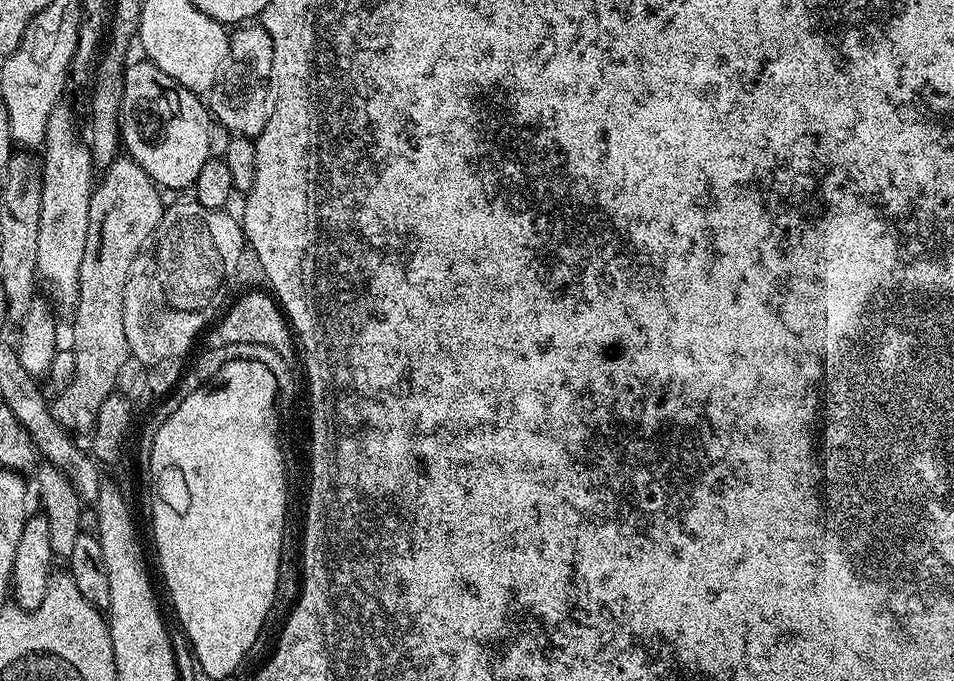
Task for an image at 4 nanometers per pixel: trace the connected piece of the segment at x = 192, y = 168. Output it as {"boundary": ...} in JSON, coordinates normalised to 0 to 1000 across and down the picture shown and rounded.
{"boundary":[[[146,85],[130,101],[130,131],[128,132],[128,156],[126,157],[126,204],[128,217],[137,229],[155,260],[169,278],[197,276],[205,269],[209,251],[221,231],[219,192],[223,182],[219,160],[209,140],[195,126],[182,120],[166,97],[161,97],[154,85]]]}

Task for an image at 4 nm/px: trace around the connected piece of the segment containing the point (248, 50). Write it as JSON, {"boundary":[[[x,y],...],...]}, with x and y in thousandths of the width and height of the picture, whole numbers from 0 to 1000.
{"boundary":[[[252,38],[242,48],[239,84],[231,98],[224,126],[216,137],[216,153],[225,181],[236,186],[243,200],[267,203],[279,185],[283,163],[286,85],[287,68],[276,38]]]}

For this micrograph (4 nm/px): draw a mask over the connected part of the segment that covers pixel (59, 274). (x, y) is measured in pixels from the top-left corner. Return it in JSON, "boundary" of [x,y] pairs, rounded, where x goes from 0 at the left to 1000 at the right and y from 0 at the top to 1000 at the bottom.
{"boundary":[[[70,151],[60,153],[52,167],[52,179],[48,179],[48,203],[44,213],[46,241],[41,248],[44,291],[42,292],[42,325],[40,326],[40,391],[38,404],[50,421],[49,439],[60,460],[74,460],[82,443],[84,430],[84,398],[86,396],[86,373],[90,373],[90,338],[94,332],[94,291],[99,275],[99,242],[91,210],[80,203],[75,189],[75,164]]]}

